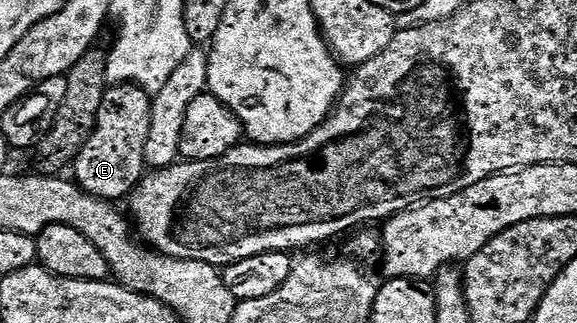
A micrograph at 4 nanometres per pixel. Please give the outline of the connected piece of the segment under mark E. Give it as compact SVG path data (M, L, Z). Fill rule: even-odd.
M116 84L108 88L98 110L94 133L73 164L74 178L82 190L110 201L130 196L147 169L144 151L151 127L151 105L150 92L138 84Z

